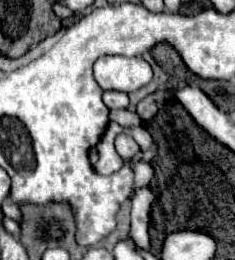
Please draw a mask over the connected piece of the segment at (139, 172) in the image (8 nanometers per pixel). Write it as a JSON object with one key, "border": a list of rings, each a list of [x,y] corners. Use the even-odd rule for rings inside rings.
{"border":[[[137,160],[137,162],[131,164],[131,168],[135,172],[135,188],[149,184],[149,180],[153,178],[153,166],[151,166],[151,162]]]}

